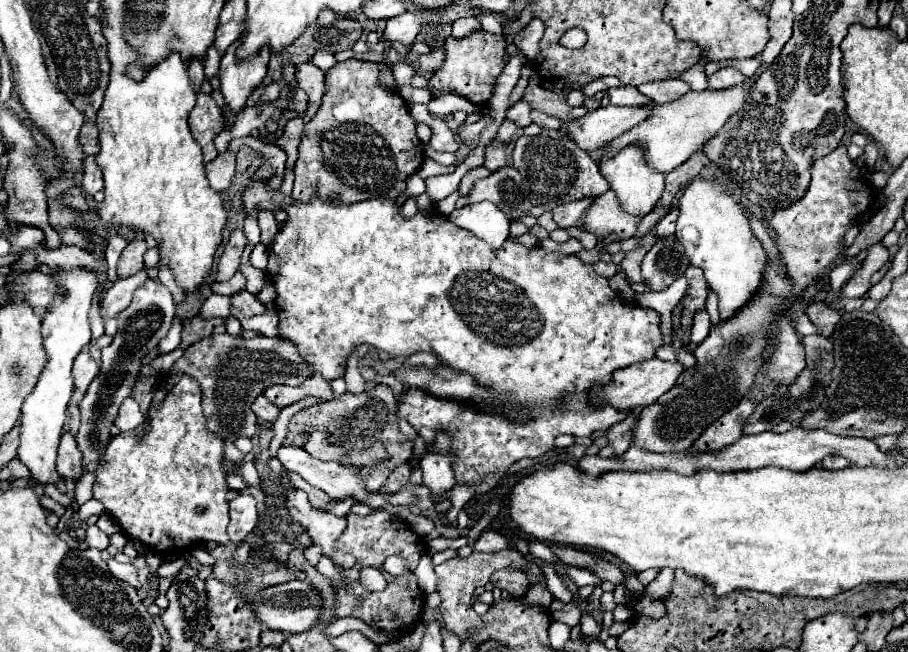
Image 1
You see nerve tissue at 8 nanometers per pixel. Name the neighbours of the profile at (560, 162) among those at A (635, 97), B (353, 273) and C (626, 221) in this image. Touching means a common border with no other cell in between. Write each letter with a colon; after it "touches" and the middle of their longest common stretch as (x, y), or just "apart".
A: apart
B: apart
C: touches (602, 193)

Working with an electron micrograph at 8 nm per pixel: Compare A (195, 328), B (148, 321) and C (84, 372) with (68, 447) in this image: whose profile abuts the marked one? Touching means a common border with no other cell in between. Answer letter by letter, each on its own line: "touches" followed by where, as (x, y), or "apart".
A: apart
B: touches (80, 454)
C: apart

